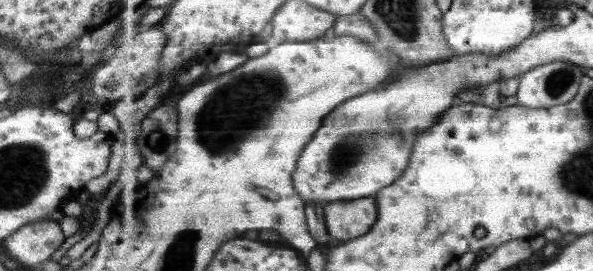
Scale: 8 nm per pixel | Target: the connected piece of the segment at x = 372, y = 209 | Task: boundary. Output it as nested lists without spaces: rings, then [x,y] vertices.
[[[377,195],[353,201],[326,204],[328,228],[332,236],[354,240],[372,231],[379,221]]]

